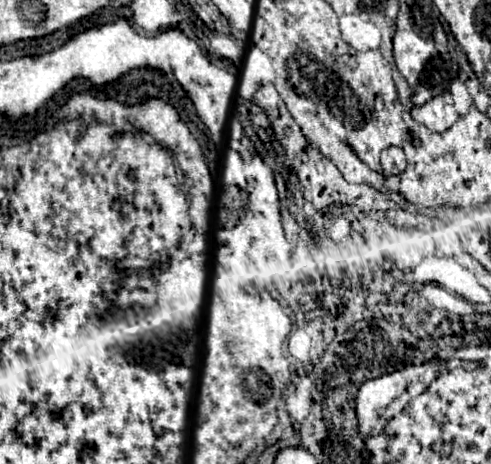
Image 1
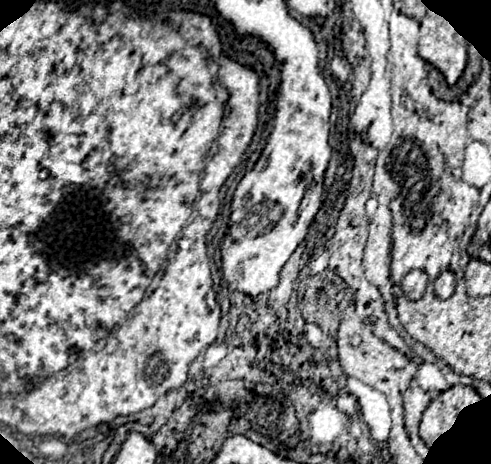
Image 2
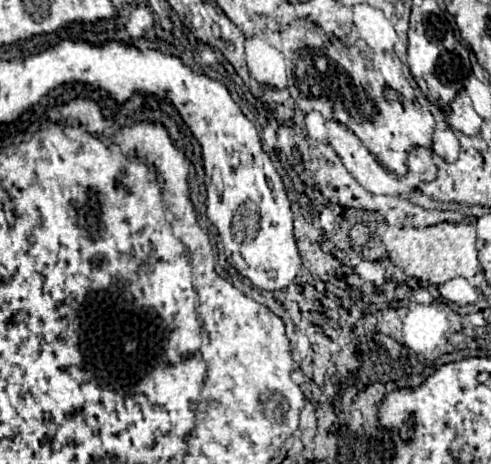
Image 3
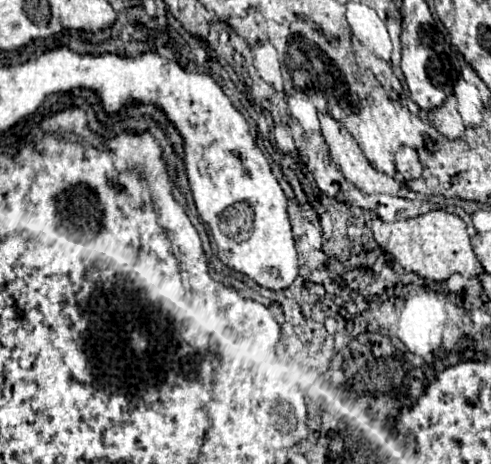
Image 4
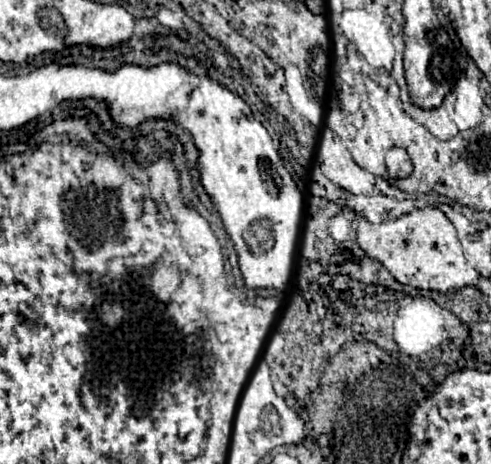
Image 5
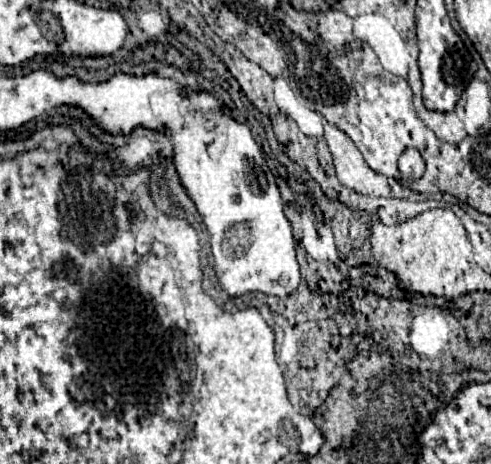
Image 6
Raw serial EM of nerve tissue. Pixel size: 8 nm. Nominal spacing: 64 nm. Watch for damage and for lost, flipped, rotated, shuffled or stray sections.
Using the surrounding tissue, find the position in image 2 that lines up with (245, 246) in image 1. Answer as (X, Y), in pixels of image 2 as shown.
(251, 254)

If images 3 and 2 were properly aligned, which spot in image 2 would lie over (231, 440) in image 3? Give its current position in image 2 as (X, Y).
(105, 382)

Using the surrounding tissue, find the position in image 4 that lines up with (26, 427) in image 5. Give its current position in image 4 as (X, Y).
(18, 425)

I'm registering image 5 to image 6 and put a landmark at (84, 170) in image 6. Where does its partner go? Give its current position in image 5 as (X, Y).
(88, 171)

